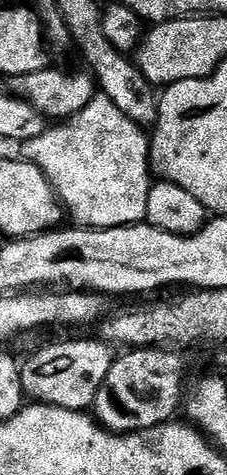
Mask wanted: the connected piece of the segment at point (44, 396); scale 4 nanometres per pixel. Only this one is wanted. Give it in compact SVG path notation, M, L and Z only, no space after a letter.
M98 338L92 340L63 340L60 344L51 344L40 352L35 352L26 361L22 361L21 382L23 383L24 397L40 404L52 404L58 408L68 408L74 412L90 409L97 398L97 390L101 390L101 382L105 382L105 374L115 364L117 356L112 345L103 343Z

